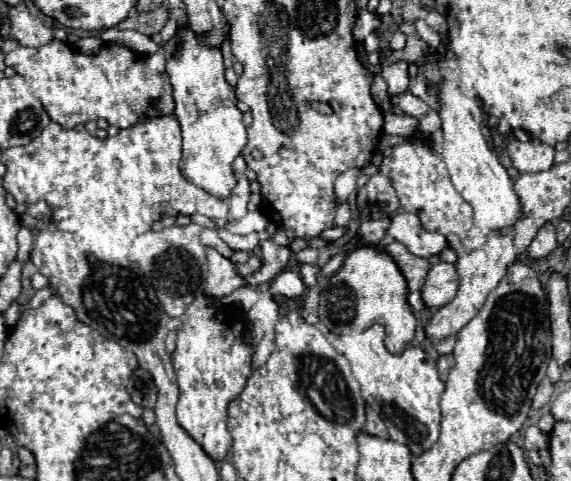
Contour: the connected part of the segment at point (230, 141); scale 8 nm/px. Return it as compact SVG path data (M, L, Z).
M178 30L178 36L164 46L166 74L174 88L174 116L182 130L180 172L204 192L228 200L236 186L232 162L246 146L246 126L236 108L234 90L224 80L224 64L218 48L202 46L192 30Z

